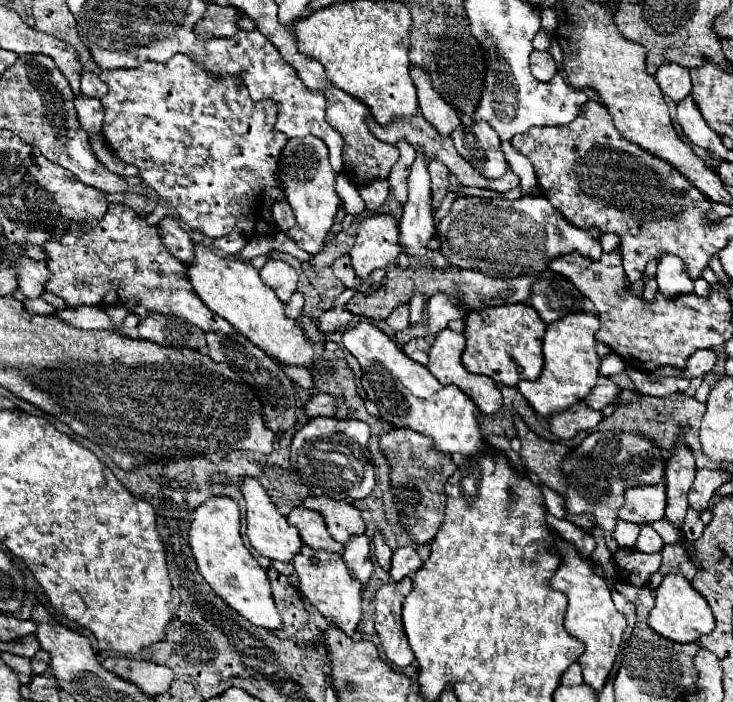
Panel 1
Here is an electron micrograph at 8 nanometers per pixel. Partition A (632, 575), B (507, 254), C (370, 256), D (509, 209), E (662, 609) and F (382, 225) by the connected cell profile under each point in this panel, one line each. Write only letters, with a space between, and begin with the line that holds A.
A
B D
C F
E

